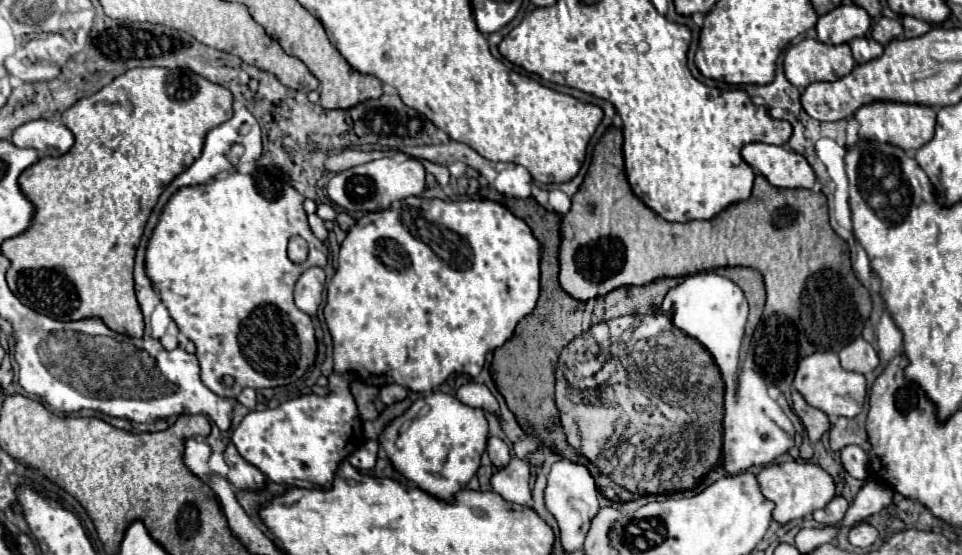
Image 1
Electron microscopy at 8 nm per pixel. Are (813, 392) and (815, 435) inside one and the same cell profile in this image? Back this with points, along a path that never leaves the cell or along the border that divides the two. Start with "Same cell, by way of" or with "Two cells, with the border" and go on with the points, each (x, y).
Two cells, with the border (792, 389), (799, 391), (809, 405), (820, 409), (831, 418)

